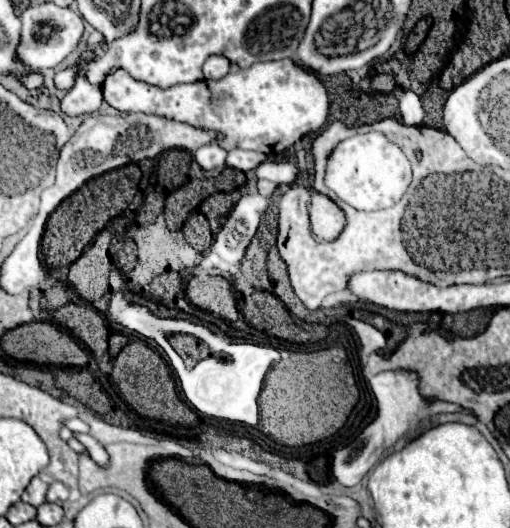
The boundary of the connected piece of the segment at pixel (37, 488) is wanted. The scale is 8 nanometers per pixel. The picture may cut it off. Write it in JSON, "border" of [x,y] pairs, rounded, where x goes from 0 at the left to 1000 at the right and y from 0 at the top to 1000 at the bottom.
{"border":[[[69,902],[65,909],[61,909],[61,917],[49,924],[49,932],[45,932],[45,951],[53,951],[53,955],[61,955],[61,958],[80,958],[84,951],[88,951],[88,936],[92,936],[92,924],[96,924],[96,917],[88,917],[76,902]]]}

